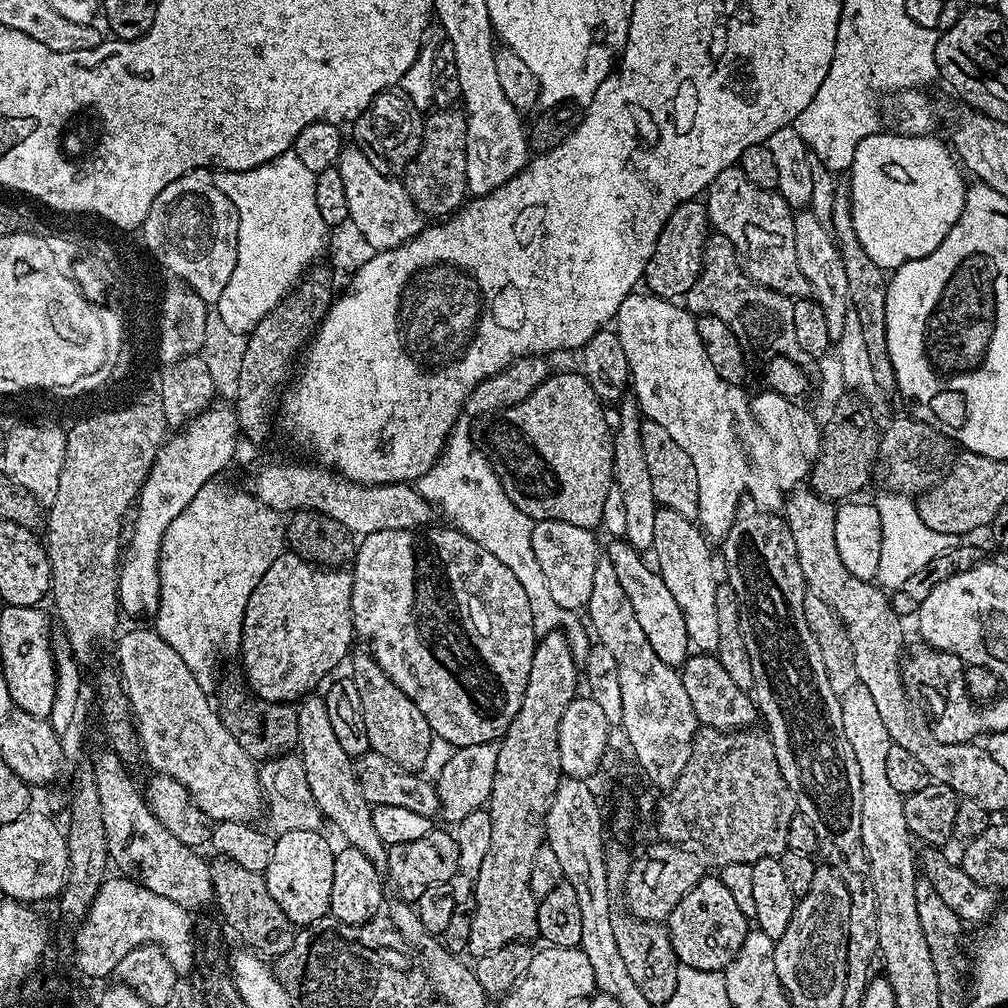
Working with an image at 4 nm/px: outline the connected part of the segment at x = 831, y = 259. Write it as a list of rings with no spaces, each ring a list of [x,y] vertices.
[[[800,210],[795,213],[794,246],[798,250],[798,266],[810,282],[812,296],[822,306],[826,314],[826,327],[830,329],[830,338],[835,342],[842,338],[842,326],[850,318],[852,300],[847,286],[846,269],[840,257],[840,250],[829,229],[812,213],[812,210]]]

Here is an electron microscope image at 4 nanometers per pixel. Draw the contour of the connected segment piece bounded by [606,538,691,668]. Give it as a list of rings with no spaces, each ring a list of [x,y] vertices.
[[[626,538],[612,540],[608,544],[607,559],[612,561],[615,572],[618,573],[618,582],[622,582],[622,590],[630,598],[630,604],[637,615],[638,622],[641,623],[642,630],[645,631],[646,638],[650,641],[650,646],[654,649],[654,654],[675,668],[683,667],[683,664],[690,655],[691,644],[689,636],[686,634],[685,616],[681,607],[674,599],[674,594],[666,587],[666,582],[662,581],[660,573],[644,562],[645,557],[637,551]]]

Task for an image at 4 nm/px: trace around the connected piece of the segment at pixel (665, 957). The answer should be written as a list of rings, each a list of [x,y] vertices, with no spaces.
[[[627,910],[613,911],[612,925],[614,938],[618,941],[618,954],[622,954],[622,962],[626,962],[630,978],[638,982],[638,990],[642,990],[653,1005],[663,1006],[674,995],[674,986],[678,986],[678,970],[682,967],[674,954],[667,927],[655,920],[639,920]]]

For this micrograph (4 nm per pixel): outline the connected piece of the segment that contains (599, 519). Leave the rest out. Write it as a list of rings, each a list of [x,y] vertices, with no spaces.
[[[576,370],[576,372],[560,372],[557,376],[556,373],[548,375],[546,382],[542,386],[538,386],[538,390],[534,390],[534,394],[530,394],[530,398],[518,402],[513,408],[505,408],[503,412],[499,413],[500,424],[494,425],[489,430],[488,441],[483,441],[482,448],[492,463],[494,471],[500,475],[500,485],[506,498],[510,498],[510,502],[514,502],[514,506],[518,506],[518,510],[522,510],[522,514],[526,514],[532,521],[570,522],[570,526],[582,526],[589,530],[596,530],[596,527],[603,522],[607,509],[606,494],[610,494],[610,490],[614,486],[612,474],[614,432],[610,424],[608,428],[608,416],[604,413],[603,407],[605,408],[605,405],[602,403],[600,395],[594,390],[594,386],[590,386],[590,382],[584,377],[583,371]]]

